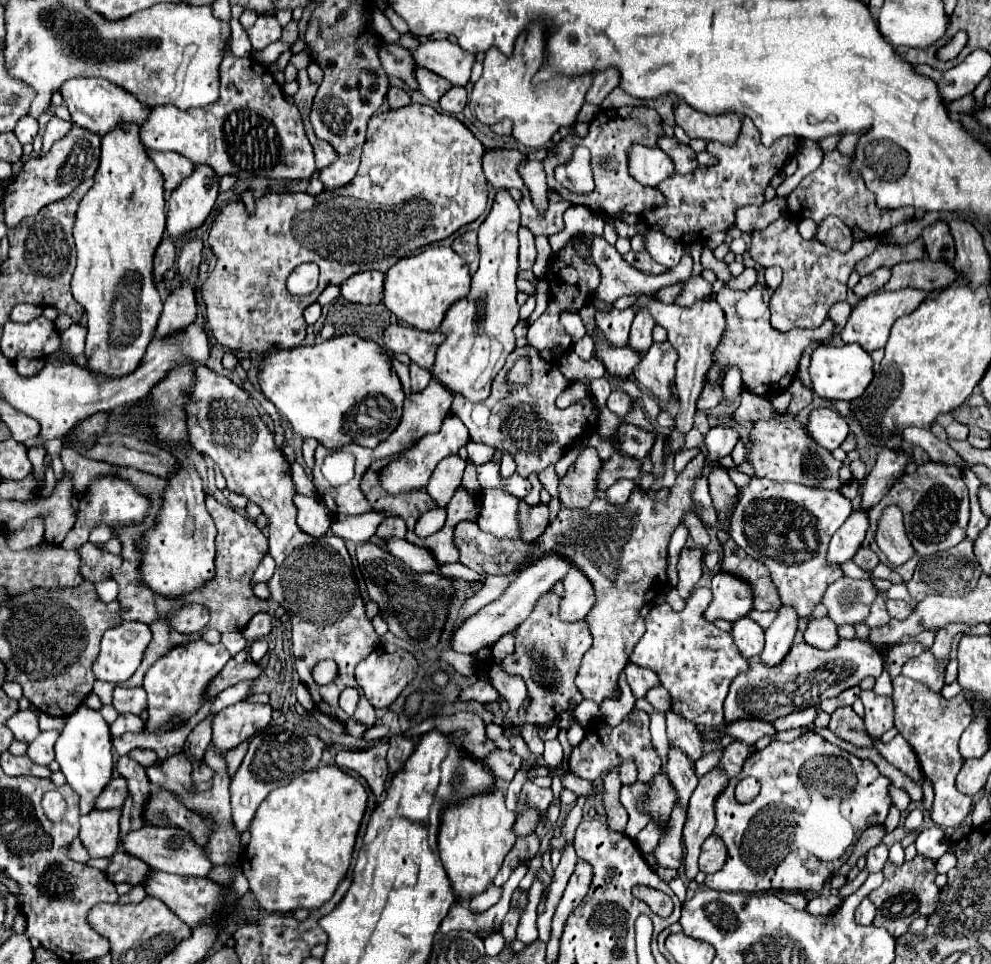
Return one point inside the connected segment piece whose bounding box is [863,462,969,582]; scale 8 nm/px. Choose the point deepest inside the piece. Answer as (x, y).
(936, 519)

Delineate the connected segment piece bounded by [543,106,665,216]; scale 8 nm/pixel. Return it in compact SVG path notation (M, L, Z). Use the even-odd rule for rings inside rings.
M625 106L625 108L615 108L615 110L603 110L591 122L589 134L585 138L567 136L563 140L563 142L581 142L581 146L589 148L591 168L593 168L593 174L595 174L595 190L591 194L573 194L567 188L563 188L555 180L555 174L553 174L555 172L555 156L547 156L545 162L543 162L545 172L547 172L547 184L555 192L559 192L565 200L569 200L573 204L585 204L593 212L599 212L603 216L617 216L621 212L643 214L643 210L647 210L647 208L661 206L665 202L661 192L639 184L637 180L633 180L629 176L629 170L627 170L627 148L629 148L629 144L639 142L639 144L647 144L647 146L657 146L657 138L661 136L661 132L663 132L661 130L661 118L653 108Z

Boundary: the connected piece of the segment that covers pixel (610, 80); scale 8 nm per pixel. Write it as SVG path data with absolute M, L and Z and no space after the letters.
M607 68L605 72L597 72L593 78L593 86L587 92L587 102L599 108L603 104L603 100L607 98L607 94L613 88L617 88L617 80L619 80L617 68Z

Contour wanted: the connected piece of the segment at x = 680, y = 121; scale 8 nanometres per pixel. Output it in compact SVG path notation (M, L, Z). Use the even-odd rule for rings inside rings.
M685 100L677 102L675 124L681 126L689 138L701 138L705 142L717 140L721 144L733 144L741 130L741 118L733 112L725 116L705 116L695 108L689 108Z

